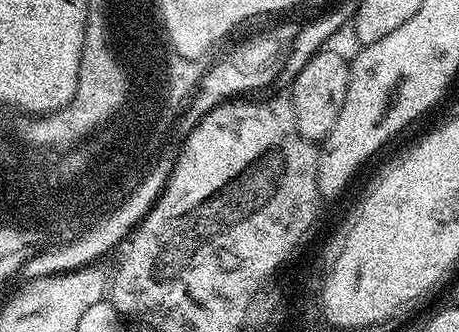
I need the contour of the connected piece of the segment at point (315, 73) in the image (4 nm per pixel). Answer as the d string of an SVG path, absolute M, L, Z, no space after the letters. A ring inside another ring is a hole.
M322 48L296 74L289 89L289 97L293 104L297 132L305 140L319 144L333 132L337 124L337 112L341 104L345 104L345 92L349 88L349 72L351 67L348 59L342 58L335 50Z

